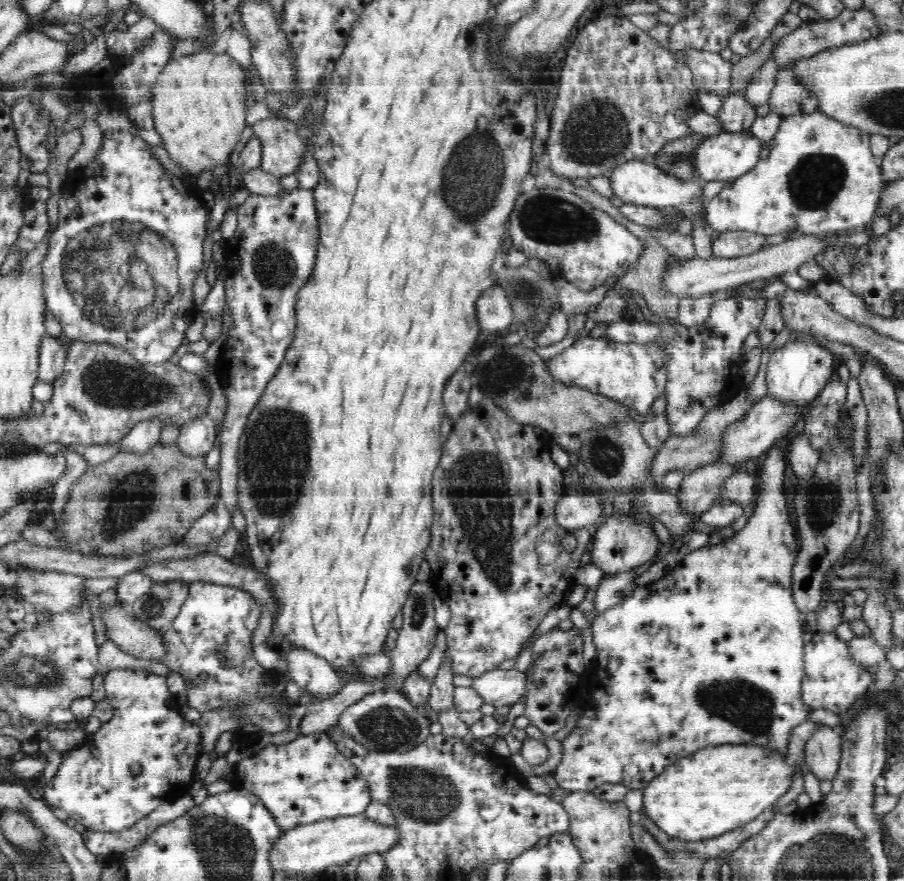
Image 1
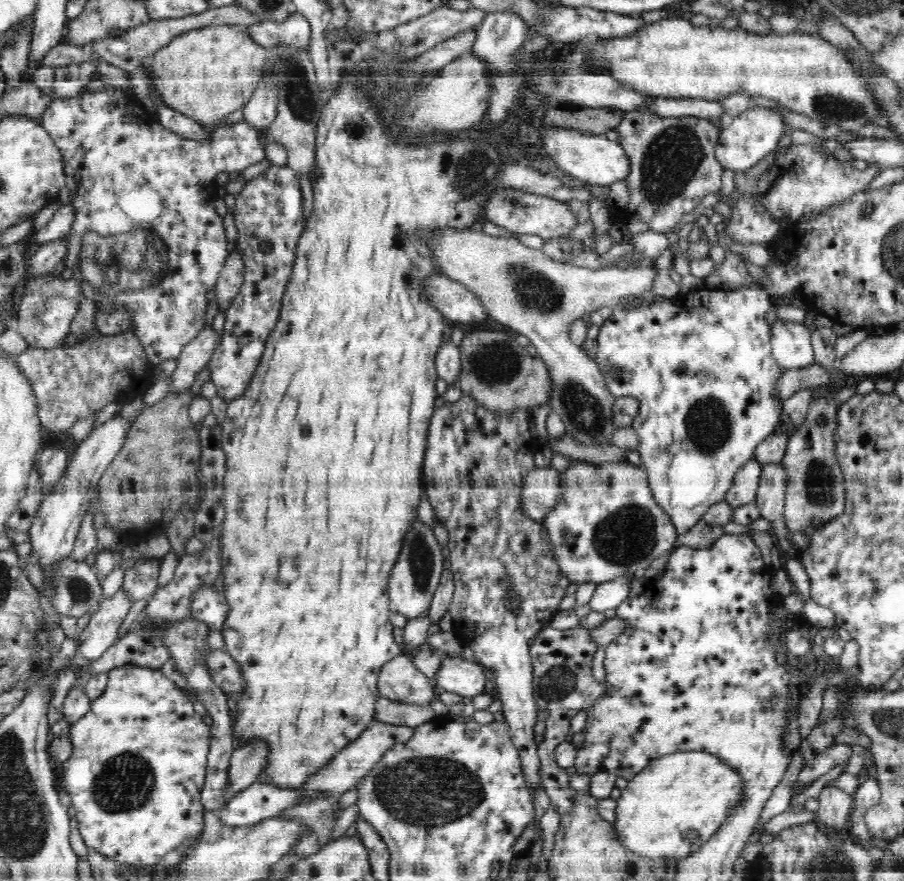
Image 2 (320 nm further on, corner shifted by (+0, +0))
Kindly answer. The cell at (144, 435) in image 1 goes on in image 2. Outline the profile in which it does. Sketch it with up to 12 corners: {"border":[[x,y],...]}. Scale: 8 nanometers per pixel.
{"border":[[204,327],[178,356],[172,390],[190,390],[222,335]]}

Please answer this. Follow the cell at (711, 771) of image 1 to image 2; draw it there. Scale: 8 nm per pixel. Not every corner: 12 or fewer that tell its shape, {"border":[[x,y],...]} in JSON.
{"border":[[703,751],[657,758],[616,799],[642,858],[702,848],[745,798]]}

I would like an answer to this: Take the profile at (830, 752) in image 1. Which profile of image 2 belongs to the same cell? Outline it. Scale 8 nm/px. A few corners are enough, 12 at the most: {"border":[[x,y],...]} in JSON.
{"border":[[831,782],[819,794],[818,822],[849,829],[852,795]]}

